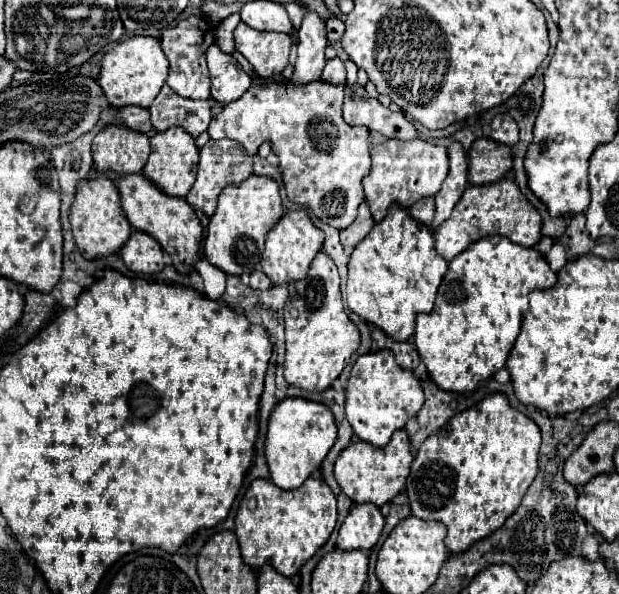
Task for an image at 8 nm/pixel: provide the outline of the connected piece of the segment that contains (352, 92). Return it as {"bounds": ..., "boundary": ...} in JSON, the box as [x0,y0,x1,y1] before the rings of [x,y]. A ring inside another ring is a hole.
{"bounds":[344,84,416,140],"boundary":[[[346,84],[344,96],[344,120],[352,126],[366,126],[372,132],[380,132],[386,138],[414,140],[416,128],[404,112],[390,112],[376,98],[370,98],[360,84]]]}

